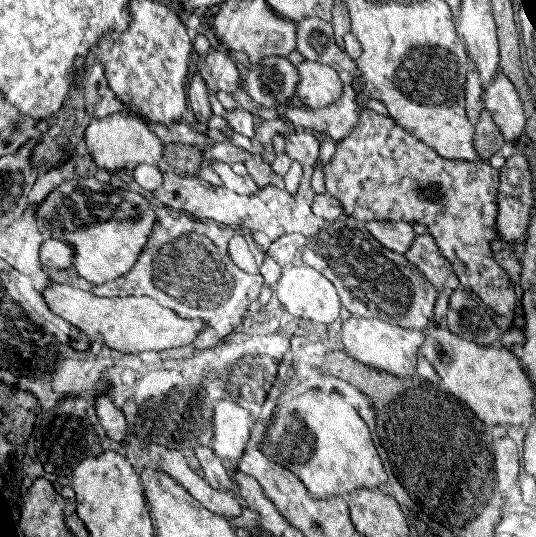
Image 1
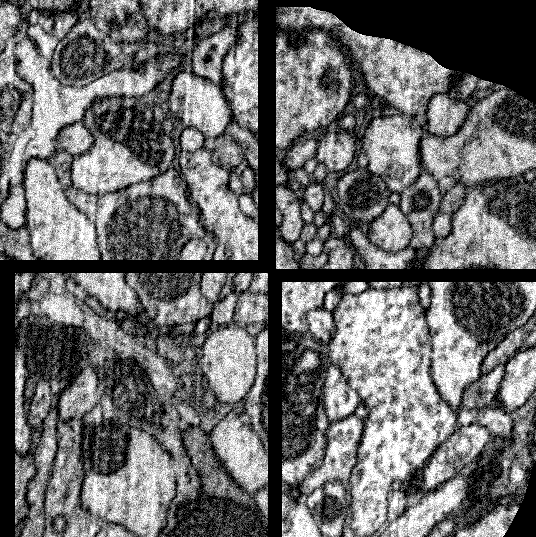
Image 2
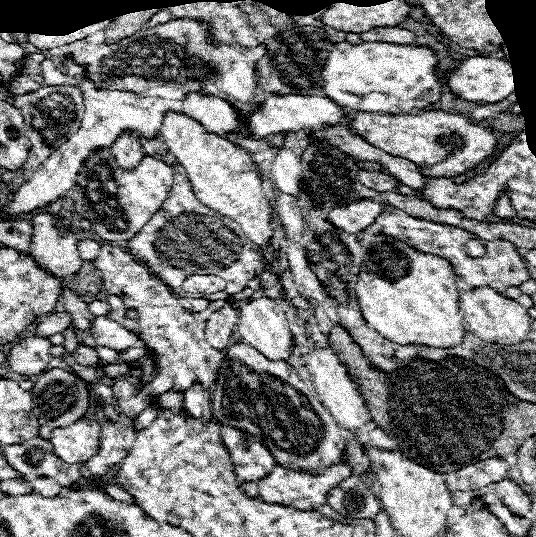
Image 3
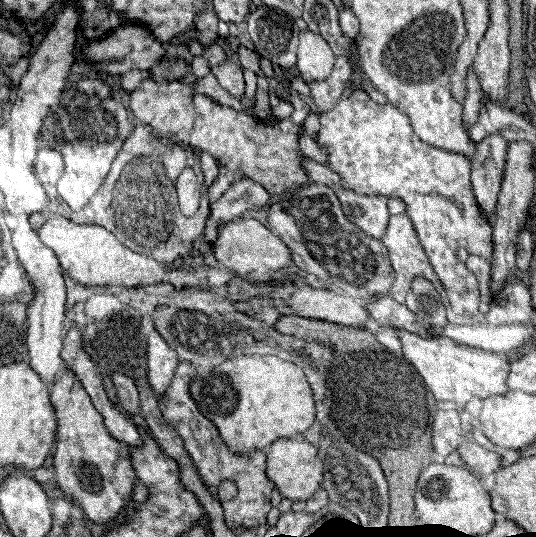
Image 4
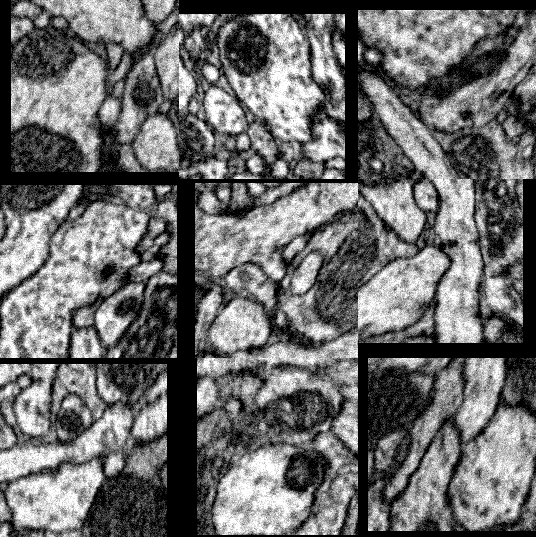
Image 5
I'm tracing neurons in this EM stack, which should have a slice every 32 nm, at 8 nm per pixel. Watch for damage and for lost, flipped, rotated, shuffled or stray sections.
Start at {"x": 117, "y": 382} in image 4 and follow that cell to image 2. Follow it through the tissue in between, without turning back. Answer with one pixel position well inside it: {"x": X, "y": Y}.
{"x": 40, "y": 406}

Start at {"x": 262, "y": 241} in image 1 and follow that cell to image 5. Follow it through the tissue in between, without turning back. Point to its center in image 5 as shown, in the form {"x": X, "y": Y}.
{"x": 289, "y": 252}

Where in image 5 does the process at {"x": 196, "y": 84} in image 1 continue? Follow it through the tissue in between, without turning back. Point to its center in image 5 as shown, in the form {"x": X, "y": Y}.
{"x": 262, "y": 140}

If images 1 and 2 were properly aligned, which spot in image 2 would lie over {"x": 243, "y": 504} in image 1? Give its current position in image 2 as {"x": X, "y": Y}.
{"x": 30, "y": 456}

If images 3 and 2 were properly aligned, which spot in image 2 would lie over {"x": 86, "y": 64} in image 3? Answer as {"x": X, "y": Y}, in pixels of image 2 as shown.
{"x": 21, "y": 69}

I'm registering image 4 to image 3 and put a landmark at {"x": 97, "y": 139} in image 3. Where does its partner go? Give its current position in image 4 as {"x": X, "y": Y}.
{"x": 25, "y": 136}

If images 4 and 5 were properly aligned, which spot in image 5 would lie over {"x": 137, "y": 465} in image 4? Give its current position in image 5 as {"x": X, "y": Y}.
{"x": 385, "y": 523}

